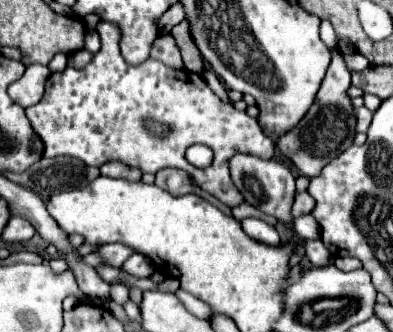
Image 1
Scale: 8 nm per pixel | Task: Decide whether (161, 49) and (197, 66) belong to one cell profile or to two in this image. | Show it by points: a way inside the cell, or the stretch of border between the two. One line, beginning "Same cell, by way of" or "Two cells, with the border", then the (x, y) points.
Two cells, with the border (169, 35), (172, 35), (174, 37), (174, 40), (176, 41), (185, 69)

